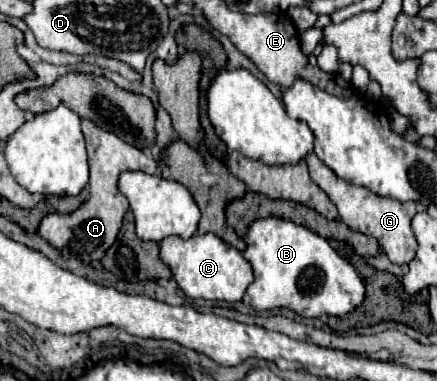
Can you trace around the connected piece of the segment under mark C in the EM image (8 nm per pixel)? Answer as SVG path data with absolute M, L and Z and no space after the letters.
M213 233L193 235L187 241L175 235L165 237L161 241L161 261L169 265L179 289L191 299L235 303L243 299L247 287L253 281L253 269L243 253Z

